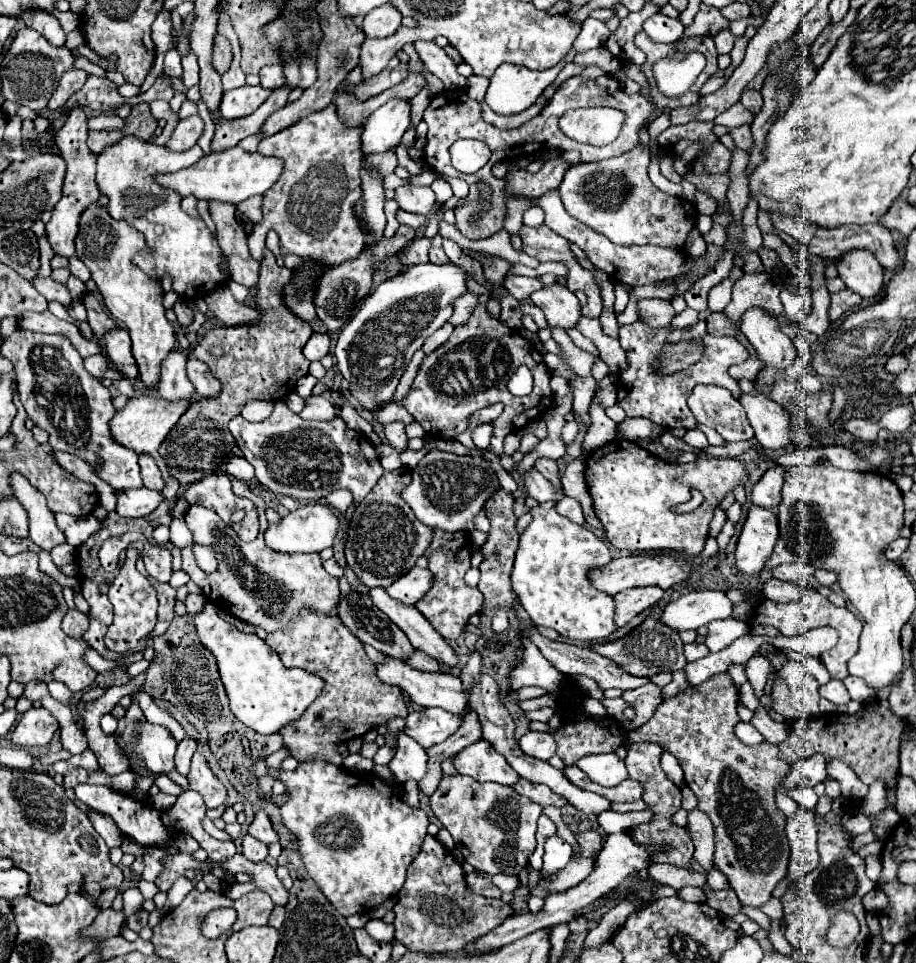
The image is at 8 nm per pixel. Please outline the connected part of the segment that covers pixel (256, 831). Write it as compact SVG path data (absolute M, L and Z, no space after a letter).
M259 810L259 812L255 814L255 818L253 818L253 822L249 824L247 832L249 832L253 838L257 838L257 840L265 842L267 846L279 840L279 838L277 838L277 834L275 834L275 830L271 828L271 822L269 822L267 814L265 814L263 810Z

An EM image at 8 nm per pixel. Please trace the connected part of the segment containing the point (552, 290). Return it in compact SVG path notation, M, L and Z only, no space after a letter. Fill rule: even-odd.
M555 282L551 286L543 286L541 290L533 292L531 302L543 310L543 314L551 326L571 328L577 324L577 320L581 316L577 296L559 282Z

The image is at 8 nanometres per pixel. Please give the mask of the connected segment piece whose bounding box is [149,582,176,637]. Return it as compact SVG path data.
M153 583L156 586L156 591L159 600L159 616L157 616L157 626L149 636L162 635L171 624L175 616L176 589L166 585L163 588L162 583Z

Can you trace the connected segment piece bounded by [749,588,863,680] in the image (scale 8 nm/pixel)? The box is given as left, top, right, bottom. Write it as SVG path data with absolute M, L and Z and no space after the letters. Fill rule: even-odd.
M805 588L803 596L797 602L789 602L789 604L779 604L779 602L773 602L773 600L761 600L761 602L757 602L753 606L753 614L749 618L749 624L771 624L783 636L805 634L805 632L813 630L815 626L831 626L831 628L835 628L839 632L839 642L835 644L835 648L831 648L829 652L825 652L821 656L821 662L829 670L831 678L837 678L837 680L845 680L849 676L847 662L849 662L849 658L857 650L859 634L861 634L861 628L863 628L863 622L849 608L837 608L837 606L833 606L825 596L817 594L817 590L813 590L813 588Z

